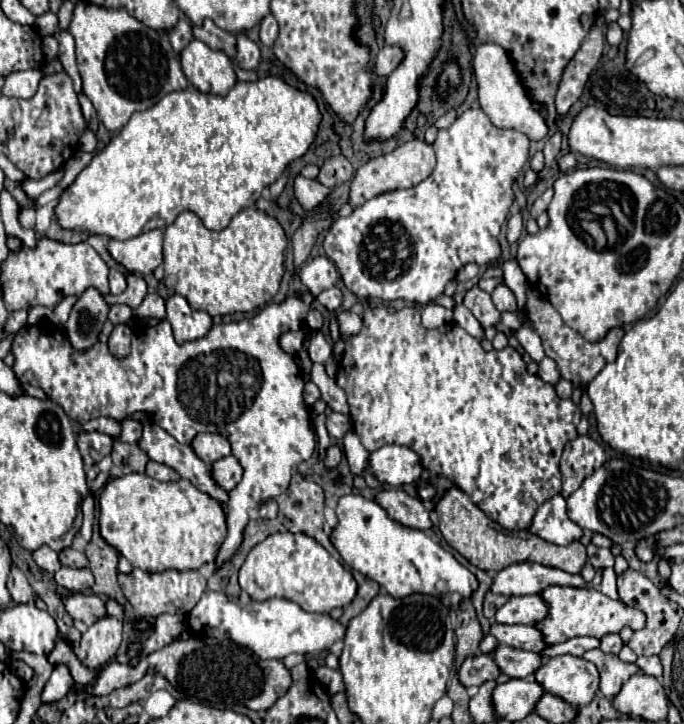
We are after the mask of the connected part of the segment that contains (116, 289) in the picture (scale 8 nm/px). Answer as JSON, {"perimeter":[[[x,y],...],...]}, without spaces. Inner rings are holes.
{"perimeter":[[[111,268],[109,282],[111,282],[111,294],[121,294],[127,288],[127,274]]]}

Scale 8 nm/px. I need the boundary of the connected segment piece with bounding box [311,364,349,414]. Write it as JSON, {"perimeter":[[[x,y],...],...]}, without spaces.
{"perimeter":[[[313,364],[311,378],[313,378],[313,382],[319,386],[321,398],[327,402],[327,406],[329,406],[333,412],[349,414],[349,402],[347,402],[347,398],[345,398],[345,392],[335,384],[335,380],[331,380],[331,378],[325,374],[325,368],[323,368],[321,364]]]}

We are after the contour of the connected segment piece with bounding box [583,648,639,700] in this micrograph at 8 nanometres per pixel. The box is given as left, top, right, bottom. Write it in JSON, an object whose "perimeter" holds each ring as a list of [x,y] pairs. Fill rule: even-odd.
{"perimeter":[[[589,650],[583,654],[585,660],[593,662],[599,670],[599,676],[601,676],[601,692],[605,694],[605,698],[613,698],[625,680],[629,680],[633,674],[639,672],[639,668],[635,664],[627,664],[627,662],[621,662],[617,654],[605,654],[603,650]]]}

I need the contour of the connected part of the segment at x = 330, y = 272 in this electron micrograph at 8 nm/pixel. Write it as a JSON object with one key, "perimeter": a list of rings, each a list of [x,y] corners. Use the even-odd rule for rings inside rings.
{"perimeter":[[[319,256],[319,258],[313,258],[307,264],[303,264],[303,268],[299,272],[299,278],[309,288],[309,292],[313,296],[319,296],[323,290],[335,286],[337,268],[329,258]]]}

